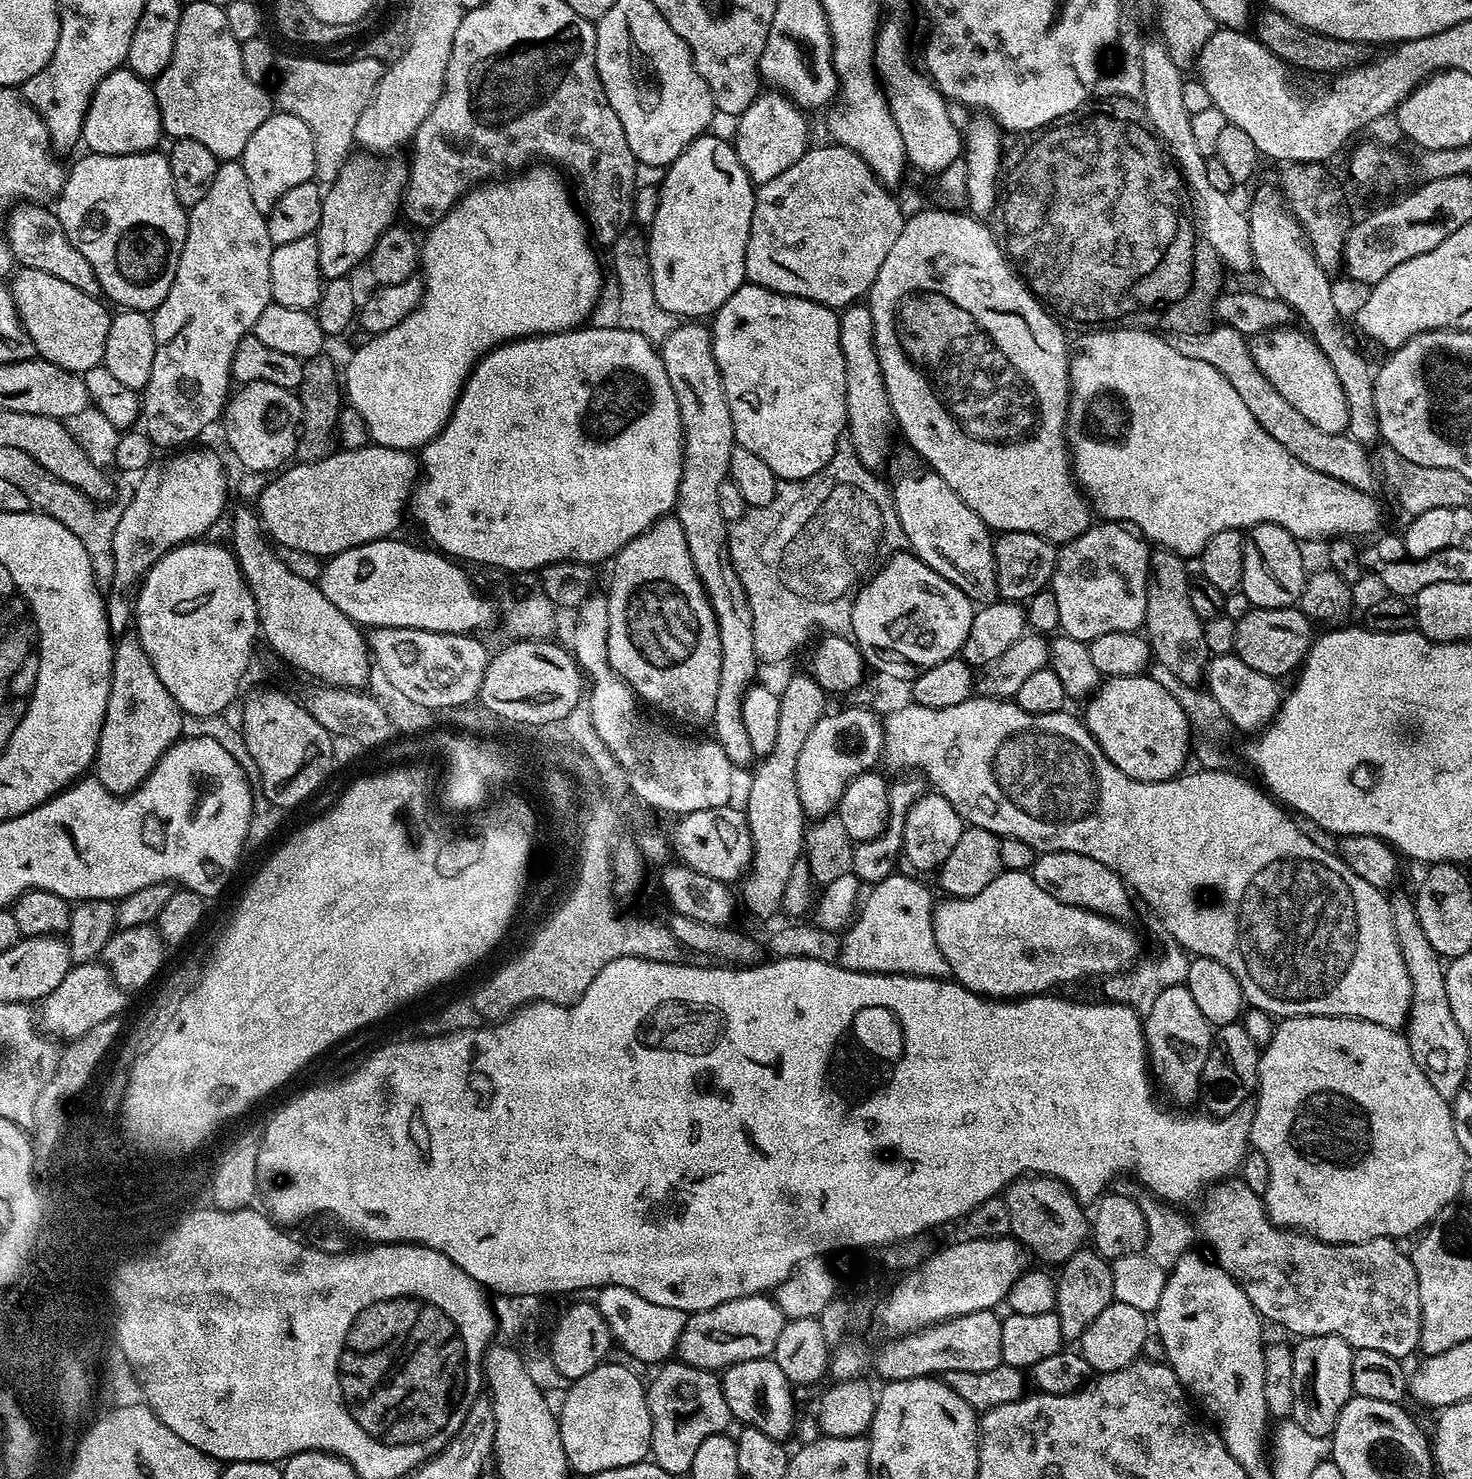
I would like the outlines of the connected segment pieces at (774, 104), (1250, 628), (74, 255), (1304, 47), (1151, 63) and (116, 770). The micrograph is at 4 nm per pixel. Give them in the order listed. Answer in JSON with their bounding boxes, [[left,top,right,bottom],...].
[[734,91,810,186],[1234,607,1314,678],[6,202,101,295],[1252,9,1370,74],[1140,39,1254,272],[94,634,186,798]]

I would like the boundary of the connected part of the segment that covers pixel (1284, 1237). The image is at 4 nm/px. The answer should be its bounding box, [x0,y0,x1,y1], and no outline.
[1198,1178,1422,1358]

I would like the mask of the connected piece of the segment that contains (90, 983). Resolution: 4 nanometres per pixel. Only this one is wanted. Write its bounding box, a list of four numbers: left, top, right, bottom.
[42,962,129,1038]

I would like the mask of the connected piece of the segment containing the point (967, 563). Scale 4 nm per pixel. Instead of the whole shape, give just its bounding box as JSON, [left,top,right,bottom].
[890,470,998,606]

